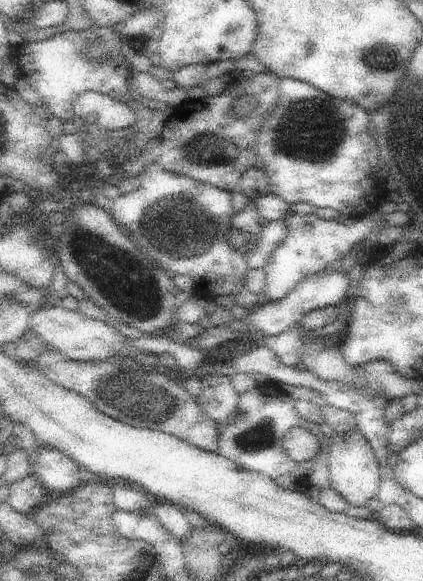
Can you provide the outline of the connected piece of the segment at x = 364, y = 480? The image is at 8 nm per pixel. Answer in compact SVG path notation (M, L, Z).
M360 430L346 434L334 434L328 452L331 487L338 491L352 507L368 507L376 496L381 482L381 472L376 456Z

